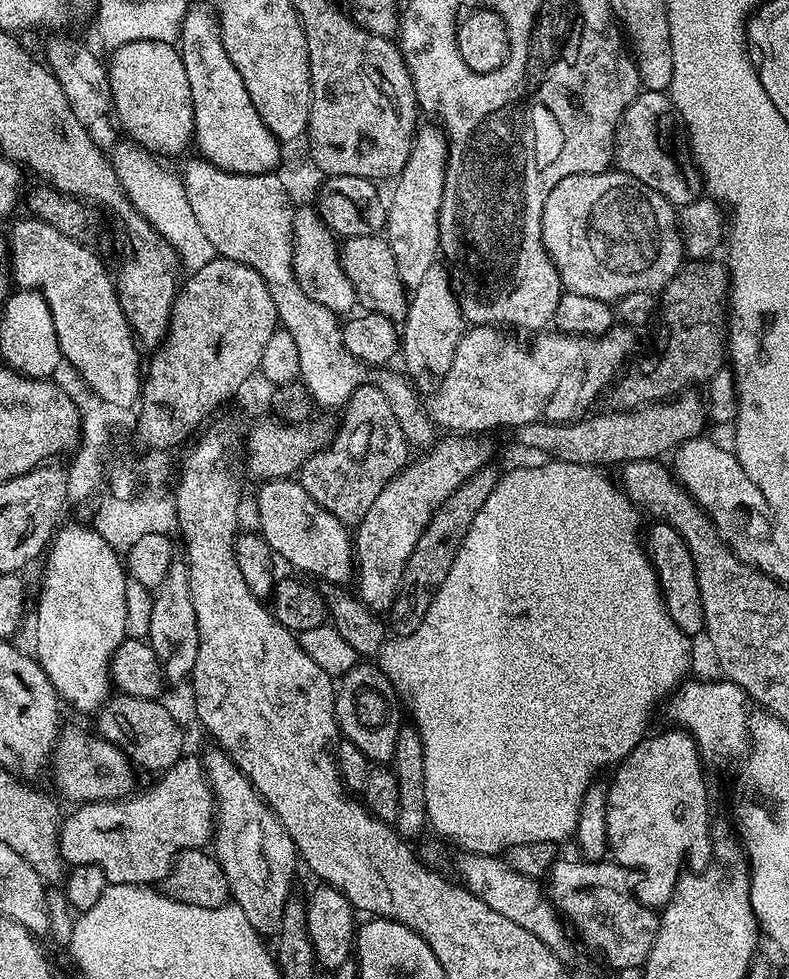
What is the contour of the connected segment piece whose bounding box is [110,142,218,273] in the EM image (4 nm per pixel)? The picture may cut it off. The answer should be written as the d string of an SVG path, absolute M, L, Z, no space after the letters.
M129 143L120 144L113 152L110 152L112 169L122 186L122 190L128 196L128 201L136 207L139 212L154 226L154 230L178 254L181 265L189 273L197 272L206 262L217 259L217 253L207 240L202 229L198 226L198 221L194 218L194 213L190 210L190 204L186 198L181 177L176 174L167 172L162 165L158 164L151 156L151 153L145 151L139 144Z

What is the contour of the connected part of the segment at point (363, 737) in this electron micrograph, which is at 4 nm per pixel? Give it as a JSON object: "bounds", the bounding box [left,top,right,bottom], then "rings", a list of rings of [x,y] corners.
{"bounds":[335,662,402,764],"rings":[[[360,662],[343,675],[336,686],[335,714],[339,733],[360,750],[374,764],[389,763],[395,754],[396,742],[402,725],[400,719],[400,702],[388,676],[370,662]]]}

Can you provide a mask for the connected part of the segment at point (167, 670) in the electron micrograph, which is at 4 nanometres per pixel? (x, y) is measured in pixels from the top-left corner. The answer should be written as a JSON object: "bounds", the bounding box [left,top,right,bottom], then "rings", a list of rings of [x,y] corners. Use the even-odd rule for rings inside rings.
{"bounds":[147,558,198,685],"rings":[[[183,558],[173,559],[170,570],[166,570],[166,578],[162,578],[160,587],[155,589],[147,641],[152,645],[154,654],[158,654],[164,679],[169,685],[179,680],[187,681],[191,677],[198,658],[198,630],[194,618],[194,598],[190,598],[188,561]]]}

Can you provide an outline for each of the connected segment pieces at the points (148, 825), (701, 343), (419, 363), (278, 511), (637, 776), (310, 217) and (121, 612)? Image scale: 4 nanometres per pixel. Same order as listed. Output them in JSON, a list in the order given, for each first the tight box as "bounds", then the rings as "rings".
[{"bounds":[60,754,216,886],"rings":[[[191,754],[181,758],[173,768],[169,768],[167,772],[159,777],[157,784],[149,786],[145,792],[137,791],[135,794],[129,794],[123,800],[113,800],[111,802],[101,802],[99,804],[82,804],[75,810],[63,817],[60,826],[60,853],[64,859],[65,865],[75,866],[80,864],[93,864],[100,867],[105,872],[105,878],[108,884],[138,884],[141,886],[156,886],[165,880],[172,863],[176,860],[179,852],[186,852],[191,848],[203,849],[204,844],[213,839],[214,836],[214,817],[216,814],[216,801],[212,799],[212,788],[208,784],[208,775],[204,772],[204,765],[199,759],[196,760]]]},{"bounds":[610,258,730,410],"rings":[[[716,258],[688,260],[670,278],[670,282],[658,296],[658,307],[654,313],[656,333],[652,336],[652,349],[641,360],[633,359],[621,371],[618,379],[611,385],[610,397],[617,409],[631,410],[647,404],[671,400],[681,393],[695,389],[695,384],[707,385],[708,379],[721,371],[726,364],[726,345],[728,342],[728,290],[730,277],[727,267]]]},{"bounds":[399,263,466,389],"rings":[[[434,263],[423,275],[422,282],[410,292],[408,313],[402,321],[399,351],[402,360],[404,356],[403,371],[420,388],[431,389],[434,382],[439,381],[446,370],[450,370],[456,357],[456,347],[465,331],[466,324],[460,314],[460,301],[456,298],[456,291],[452,289],[449,269]]]},{"bounds":[256,479,354,586],"rings":[[[299,479],[265,480],[259,487],[260,489],[256,492],[256,516],[260,519],[258,532],[272,547],[273,553],[281,561],[284,559],[290,567],[305,572],[305,574],[300,573],[305,577],[315,578],[317,581],[325,580],[325,585],[328,586],[347,585],[354,576],[354,540],[346,525],[334,518],[334,514],[330,514],[322,506],[318,506],[318,502],[314,502],[314,498],[310,498],[310,494],[306,494]]]},{"bounds":[606,730,713,909],"rings":[[[671,730],[657,736],[645,735],[644,739],[615,769],[616,777],[608,784],[608,809],[606,830],[608,851],[611,859],[623,868],[644,872],[641,880],[635,881],[636,897],[648,908],[663,909],[672,899],[676,883],[680,880],[684,859],[691,848],[700,844],[701,865],[712,861],[713,837],[708,837],[708,784],[704,781],[705,769],[694,738],[686,731]]]},{"bounds":[293,207,357,314],"rings":[[[297,207],[293,214],[293,274],[308,298],[337,314],[357,307],[354,288],[340,265],[340,248],[334,233],[324,224],[317,209]]]},{"bounds":[35,526,130,713],"rings":[[[64,526],[53,535],[43,564],[44,581],[40,584],[40,601],[36,604],[35,659],[39,660],[42,670],[46,670],[46,678],[50,678],[56,695],[65,705],[73,704],[80,712],[95,713],[109,699],[113,687],[112,659],[126,638],[126,586],[130,577],[125,561],[92,526]]]}]

